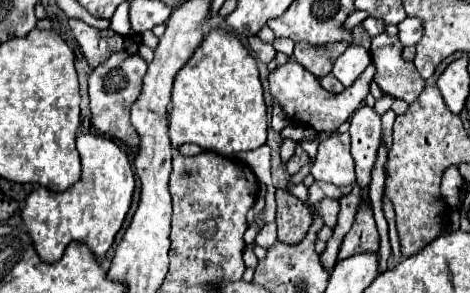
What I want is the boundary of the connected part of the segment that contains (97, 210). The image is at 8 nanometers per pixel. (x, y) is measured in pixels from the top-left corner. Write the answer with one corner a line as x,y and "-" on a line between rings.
80,135
76,139
76,149
80,151
82,159
80,179
60,193
46,187
36,187
26,197
20,213
26,231
34,241
36,253
46,263
56,263
70,241
86,243
96,257
104,257
130,209
136,181
130,161
120,145
108,137

